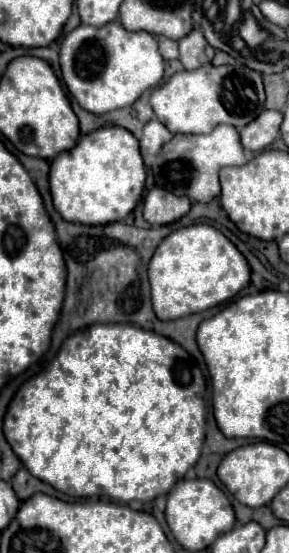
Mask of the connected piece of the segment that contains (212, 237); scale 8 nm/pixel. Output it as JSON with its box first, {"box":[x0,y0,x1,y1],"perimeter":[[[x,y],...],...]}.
{"box":[148,225,250,321],"perimeter":[[[190,225],[170,233],[156,249],[148,265],[152,305],[162,321],[180,319],[232,299],[250,283],[246,257],[210,225]]]}

